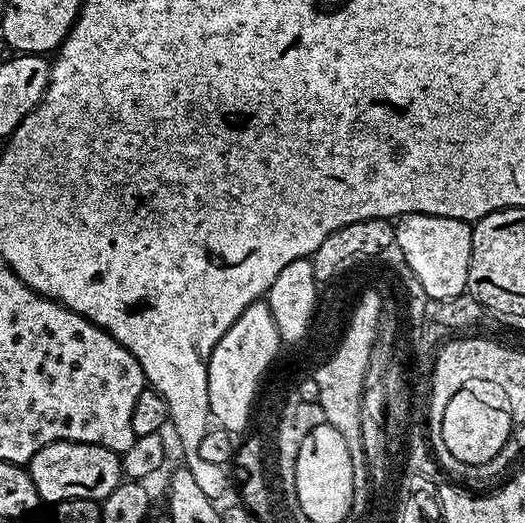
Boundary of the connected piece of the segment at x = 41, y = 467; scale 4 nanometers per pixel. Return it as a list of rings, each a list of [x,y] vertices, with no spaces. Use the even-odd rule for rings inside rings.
[[[54,442],[46,446],[28,463],[30,479],[36,484],[36,492],[43,503],[57,504],[64,500],[92,500],[101,503],[122,481],[122,459],[114,450],[87,442]]]

